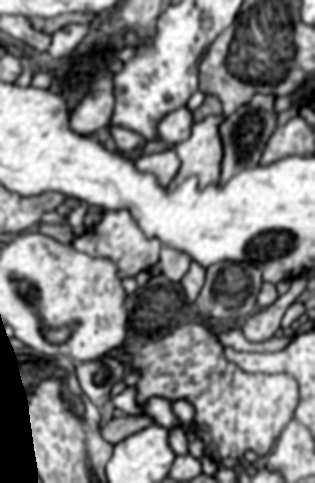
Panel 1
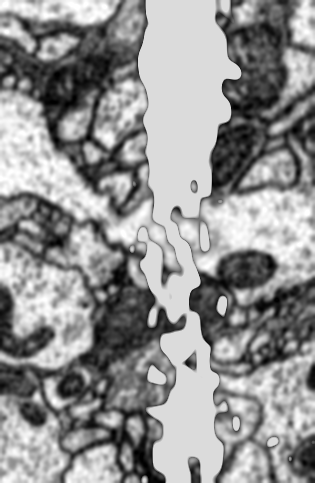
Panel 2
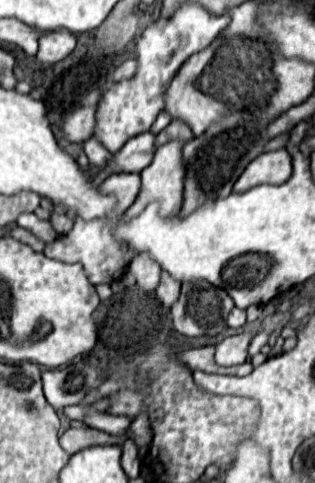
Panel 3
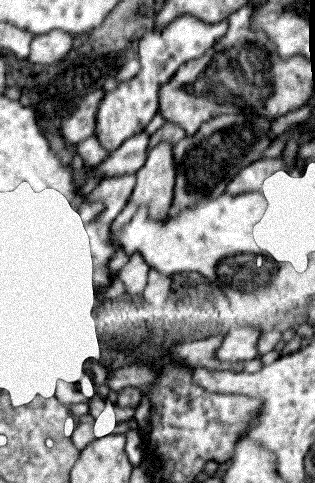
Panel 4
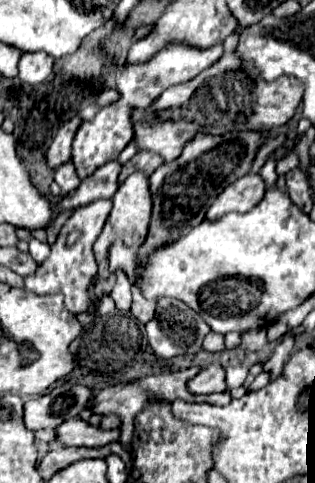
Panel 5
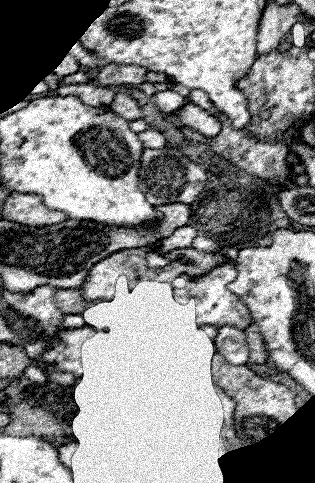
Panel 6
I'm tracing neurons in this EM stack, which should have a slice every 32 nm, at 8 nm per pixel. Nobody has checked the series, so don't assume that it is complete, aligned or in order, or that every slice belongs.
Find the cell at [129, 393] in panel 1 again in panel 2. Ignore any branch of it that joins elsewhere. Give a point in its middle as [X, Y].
[80, 411]

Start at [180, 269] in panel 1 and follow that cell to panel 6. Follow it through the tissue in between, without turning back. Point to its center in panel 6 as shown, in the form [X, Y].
[183, 236]

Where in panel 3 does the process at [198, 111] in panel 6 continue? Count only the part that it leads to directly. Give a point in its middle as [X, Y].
[233, 351]

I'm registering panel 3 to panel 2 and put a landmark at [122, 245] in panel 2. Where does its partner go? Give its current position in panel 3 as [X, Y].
[128, 246]

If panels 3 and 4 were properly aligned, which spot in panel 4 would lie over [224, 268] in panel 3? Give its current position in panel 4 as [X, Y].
[218, 264]

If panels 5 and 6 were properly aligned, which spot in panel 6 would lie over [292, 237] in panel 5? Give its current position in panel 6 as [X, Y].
[28, 145]

